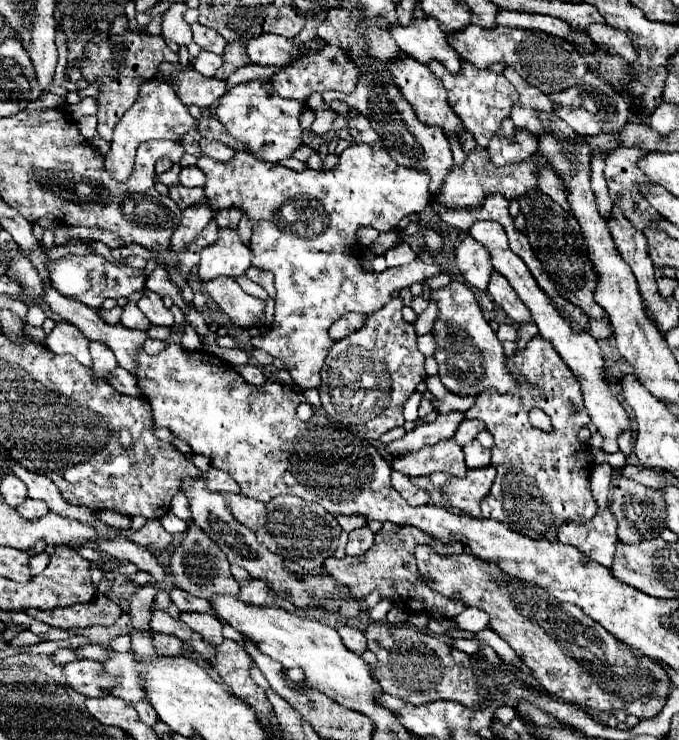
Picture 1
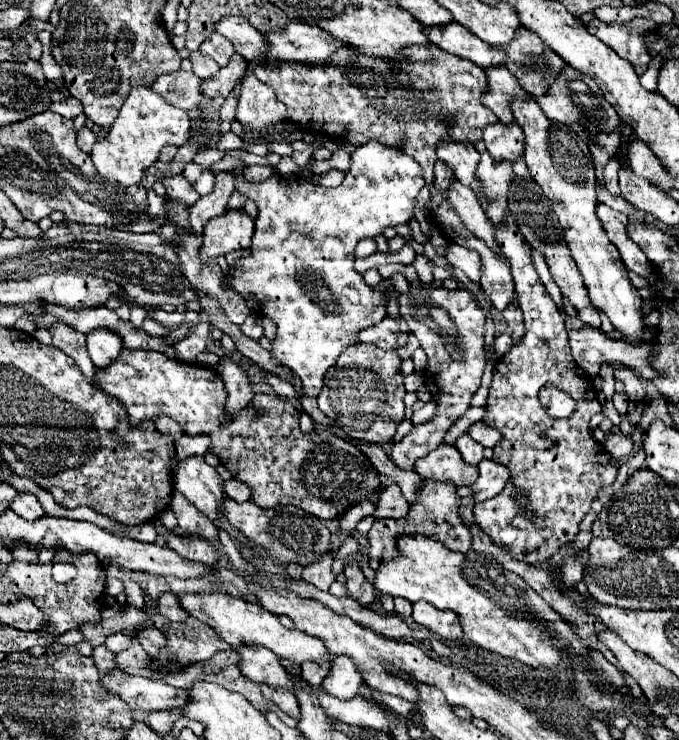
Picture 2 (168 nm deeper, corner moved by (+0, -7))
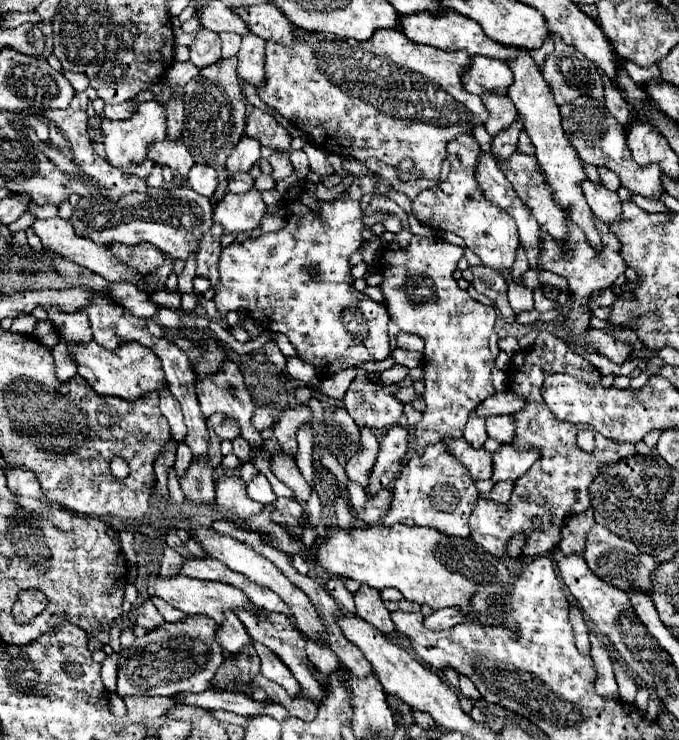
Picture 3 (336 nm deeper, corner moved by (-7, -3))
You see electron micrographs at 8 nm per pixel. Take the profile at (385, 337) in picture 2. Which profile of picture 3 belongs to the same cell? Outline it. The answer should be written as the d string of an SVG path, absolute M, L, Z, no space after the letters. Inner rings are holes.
M399 332L397 336L397 346L403 348L403 350L415 350L415 352L423 352L423 340L415 334L405 334L405 332Z

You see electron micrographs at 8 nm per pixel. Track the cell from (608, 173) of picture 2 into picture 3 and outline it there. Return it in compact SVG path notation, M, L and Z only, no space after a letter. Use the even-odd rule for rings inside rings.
M597 168L599 176L601 176L601 184L607 188L607 190L617 190L621 184L619 184L619 178L615 176L615 172L607 170L607 168Z

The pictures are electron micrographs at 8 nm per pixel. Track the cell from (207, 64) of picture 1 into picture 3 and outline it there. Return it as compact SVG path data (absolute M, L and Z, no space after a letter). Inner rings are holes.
M201 28L197 32L197 40L191 44L191 62L197 68L211 66L221 60L221 44L219 44L219 34L207 32Z

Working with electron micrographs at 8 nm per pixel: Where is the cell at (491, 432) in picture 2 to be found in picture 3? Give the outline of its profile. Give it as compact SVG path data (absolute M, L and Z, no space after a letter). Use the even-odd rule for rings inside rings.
M489 416L487 418L487 434L495 440L511 442L515 436L515 420L513 416Z

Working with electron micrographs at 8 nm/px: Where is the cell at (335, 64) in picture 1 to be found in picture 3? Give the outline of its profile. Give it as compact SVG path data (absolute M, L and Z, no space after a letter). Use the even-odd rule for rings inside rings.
M381 28L363 44L341 36L327 36L307 30L299 32L303 32L303 36L299 36L291 48L267 42L265 84L257 90L257 94L267 106L281 112L293 126L303 130L317 148L325 152L341 158L355 158L359 162L375 158L395 168L399 168L405 158L411 158L413 168L409 172L399 172L403 182L417 178L439 180L445 146L461 132L469 134L477 122L487 120L487 110L481 98L469 94L459 78L463 68L469 64L467 52L447 52L415 44L399 30L389 28Z

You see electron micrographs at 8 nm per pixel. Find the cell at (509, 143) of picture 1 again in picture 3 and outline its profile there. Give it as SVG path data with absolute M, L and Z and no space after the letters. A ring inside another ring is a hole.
M481 96L481 100L489 112L489 120L485 122L485 128L491 136L499 134L503 128L515 122L517 112L509 96Z

